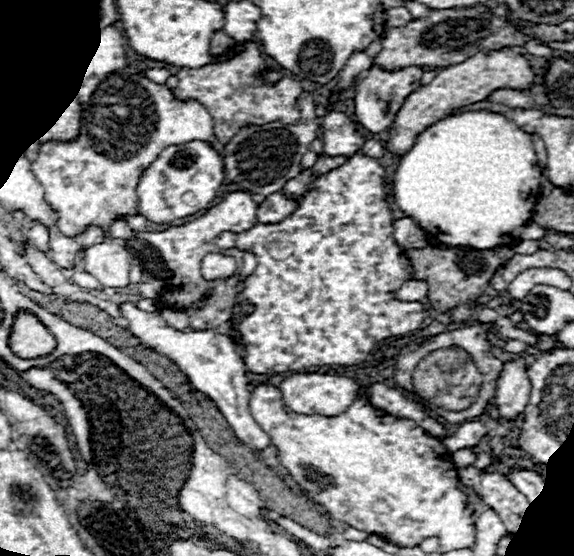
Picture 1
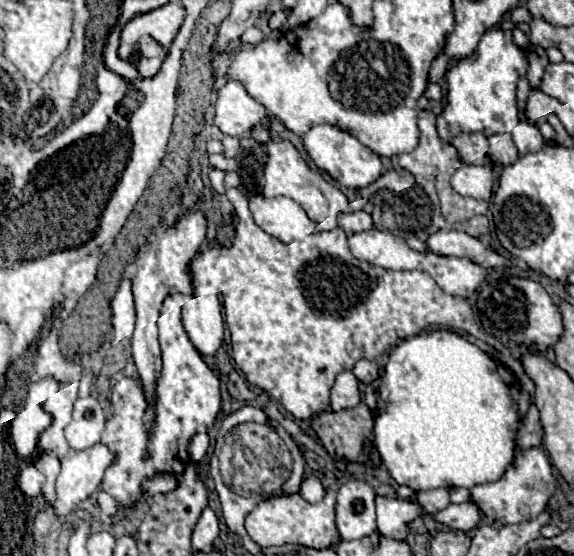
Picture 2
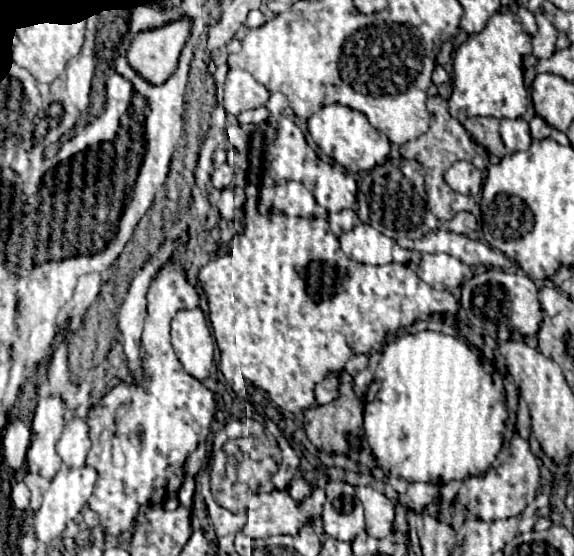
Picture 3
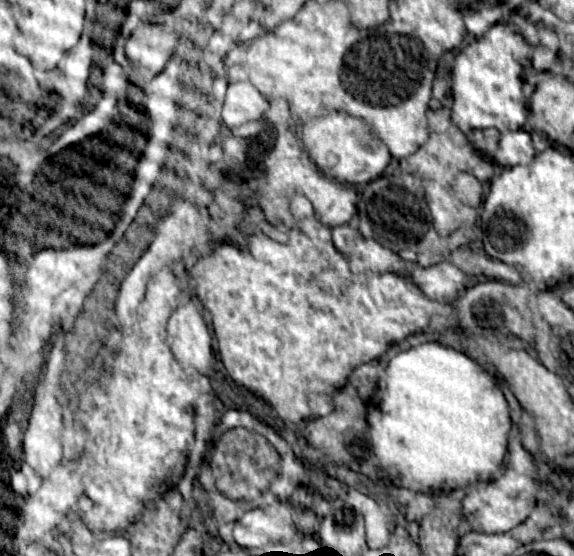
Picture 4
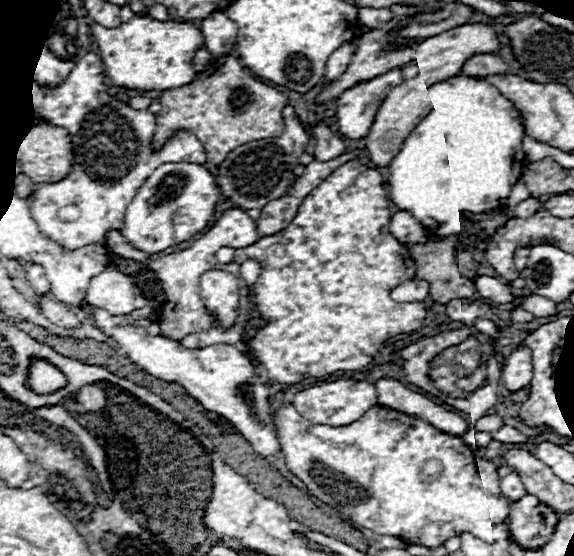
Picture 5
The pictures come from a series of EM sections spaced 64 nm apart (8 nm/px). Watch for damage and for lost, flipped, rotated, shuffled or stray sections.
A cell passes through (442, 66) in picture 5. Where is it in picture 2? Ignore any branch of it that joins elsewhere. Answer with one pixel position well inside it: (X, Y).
(573, 434)

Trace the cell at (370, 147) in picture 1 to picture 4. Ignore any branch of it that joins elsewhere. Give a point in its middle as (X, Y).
(440, 324)

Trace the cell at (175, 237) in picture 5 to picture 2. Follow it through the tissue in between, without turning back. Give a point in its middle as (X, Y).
(352, 165)

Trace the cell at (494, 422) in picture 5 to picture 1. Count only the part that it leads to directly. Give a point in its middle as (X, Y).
(463, 458)

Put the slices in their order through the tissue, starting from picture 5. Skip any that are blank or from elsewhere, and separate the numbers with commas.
5, 1, 4, 3, 2

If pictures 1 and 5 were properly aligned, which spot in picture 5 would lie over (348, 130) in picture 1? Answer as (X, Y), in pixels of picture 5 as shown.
(335, 135)

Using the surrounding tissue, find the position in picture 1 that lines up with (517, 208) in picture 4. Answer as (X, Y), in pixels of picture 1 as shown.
(297, 38)

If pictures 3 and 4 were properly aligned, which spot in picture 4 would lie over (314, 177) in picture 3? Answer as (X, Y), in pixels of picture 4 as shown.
(315, 188)

